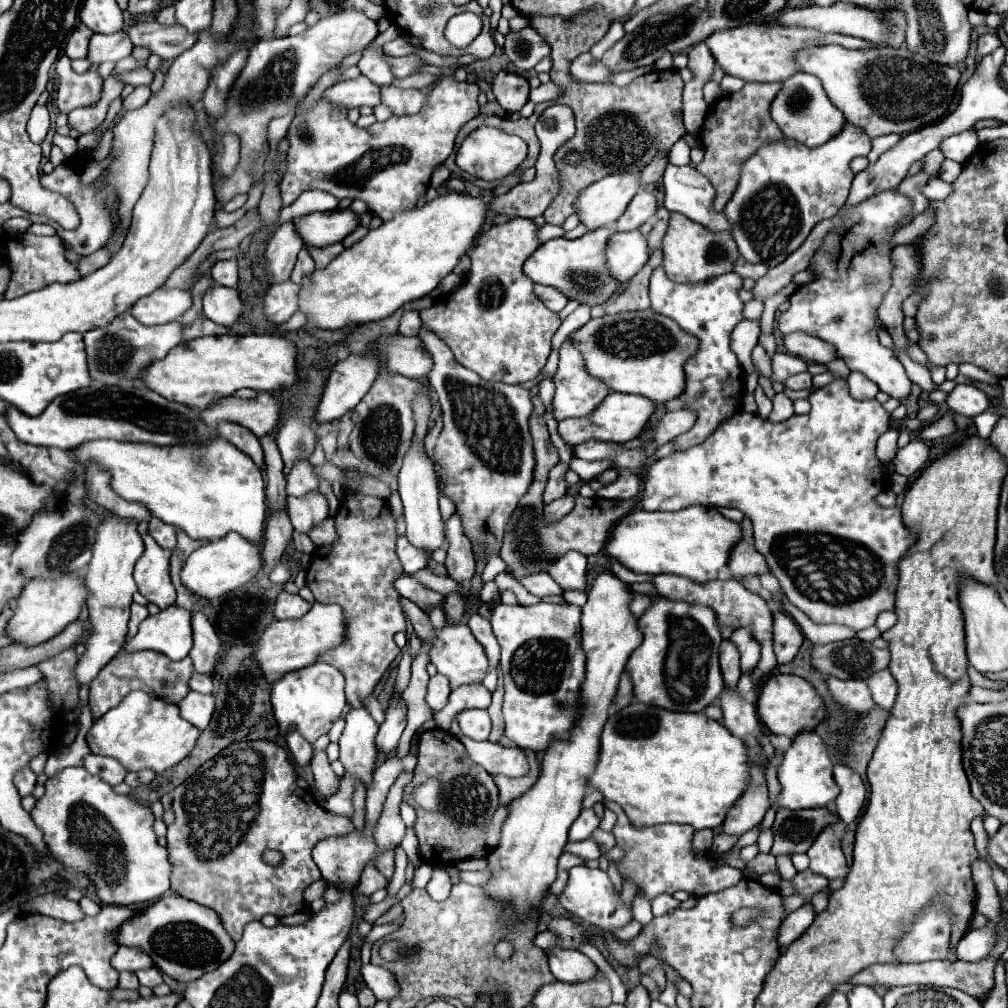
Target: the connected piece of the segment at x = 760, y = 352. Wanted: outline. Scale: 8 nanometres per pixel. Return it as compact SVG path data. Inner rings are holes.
M758 344L758 346L754 348L752 358L754 358L754 364L756 364L756 368L760 370L760 374L766 376L766 378L770 378L770 376L772 376L772 366L770 366L768 354L766 354L766 350L764 350L762 344Z

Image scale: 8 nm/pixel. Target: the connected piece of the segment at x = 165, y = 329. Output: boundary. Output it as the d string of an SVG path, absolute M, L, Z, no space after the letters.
M132 314L116 316L108 326L94 328L84 334L86 344L86 362L88 372L94 384L102 386L116 386L116 384L136 384L142 372L158 358L164 358L174 346L182 340L180 324L162 324L162 326L144 326Z

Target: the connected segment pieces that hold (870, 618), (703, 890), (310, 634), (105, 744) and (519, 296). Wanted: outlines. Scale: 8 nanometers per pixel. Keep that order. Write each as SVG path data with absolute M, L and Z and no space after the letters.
M842 378L812 392L810 404L812 404L812 410L808 414L802 414L802 416L794 414L786 422L780 422L780 424L770 424L768 420L762 420L750 412L734 414L730 420L720 424L716 428L716 432L712 432L702 444L696 444L684 452L674 452L666 458L654 462L652 466L648 466L640 504L644 510L670 510L670 512L688 508L692 504L716 506L716 508L726 506L726 508L742 510L746 516L750 516L750 520L754 524L754 546L766 556L766 562L768 562L772 574L780 580L786 598L796 608L800 608L816 624L844 624L854 630L864 630L864 628L874 626L880 612L894 610L894 596L896 596L896 586L898 586L898 562L900 562L900 556L904 556L908 552L908 548L916 542L916 536L902 522L900 508L884 508L884 506L876 504L876 496L887 487L886 476L888 475L882 472L881 463L876 458L874 448L876 448L878 436L884 430L888 430L890 414L884 410L884 406L876 398L862 400L862 402L854 400L848 392L846 380L842 380Z
M604 802L604 806L618 816L612 832L616 836L616 846L624 850L624 858L614 864L620 876L624 880L630 880L636 890L644 894L644 898L654 900L660 894L674 894L678 890L686 890L694 898L700 898L710 892L720 892L740 880L740 872L736 868L730 868L726 864L712 866L708 856L694 854L692 838L696 830L688 824L658 824L644 830L636 830L616 802Z
M314 604L312 610L300 620L274 620L260 636L252 642L252 658L258 664L266 682L276 682L284 672L292 672L296 668L304 668L316 662L316 654L326 648L334 648L344 638L344 614L342 608L332 604Z
M136 690L130 692L116 708L96 718L86 734L86 740L94 754L120 760L128 772L154 770L156 774L162 774L192 752L198 736L200 730L180 716L178 706Z
M512 218L506 224L492 226L490 230L482 232L470 250L472 268L466 282L456 292L438 298L430 308L420 310L422 324L450 346L462 366L474 370L484 380L500 380L504 384L528 382L542 372L552 350L552 336L560 326L560 318L534 296L534 282L522 270L522 264L538 248L536 232L538 226L524 218Z

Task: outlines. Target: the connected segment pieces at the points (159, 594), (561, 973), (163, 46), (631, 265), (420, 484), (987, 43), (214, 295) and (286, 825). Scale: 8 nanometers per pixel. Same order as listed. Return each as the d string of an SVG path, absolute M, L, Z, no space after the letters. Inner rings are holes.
M144 534L142 540L146 550L136 562L134 580L138 584L140 594L146 596L152 604L156 604L160 610L164 610L176 602L176 590L170 582L168 572L170 550L158 546L150 534Z
M548 950L548 964L556 980L566 982L566 984L578 984L578 982L588 982L594 980L598 974L596 964L584 956L578 950Z
M158 22L152 24L132 24L128 36L134 46L144 46L150 52L158 54L162 60L174 60L184 50L192 48L196 42L196 34L184 32L178 24L162 26Z
M640 230L616 232L606 248L606 260L616 280L630 280L648 262L648 242Z
M412 442L408 454L404 456L404 464L398 476L400 496L404 502L404 516L406 516L406 536L412 544L434 552L436 548L444 546L444 524L440 520L438 508L438 480L434 474L434 464L426 454L424 442Z
M984 34L984 36L980 36L978 38L978 50L976 50L976 64L980 64L980 60L982 60L982 56L984 54L988 54L990 50L994 50L994 48L998 48L1002 42L998 40L998 36L994 36L994 34Z
M212 286L206 290L204 294L204 314L216 322L216 324L224 324L224 326L232 326L236 324L240 312L242 312L242 302L238 298L238 290L236 288L224 288L224 286Z
M268 740L234 742L216 758L208 760L196 774L172 792L172 806L176 822L168 826L168 852L172 862L172 890L188 900L216 910L222 918L226 932L234 942L240 940L248 922L260 920L266 914L284 916L302 910L302 892L312 882L320 880L310 852L312 848L332 834L352 832L354 824L344 816L334 816L316 804L312 790L304 790L296 784L298 774L288 760L282 746ZM266 848L284 854L280 866L270 866L262 860Z

